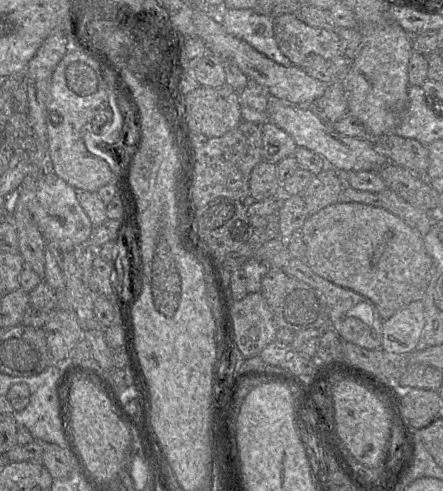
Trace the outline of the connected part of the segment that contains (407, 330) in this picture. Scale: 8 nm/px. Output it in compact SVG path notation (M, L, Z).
M417 300L383 320L381 349L398 355L415 351L421 345L424 326L424 302Z

